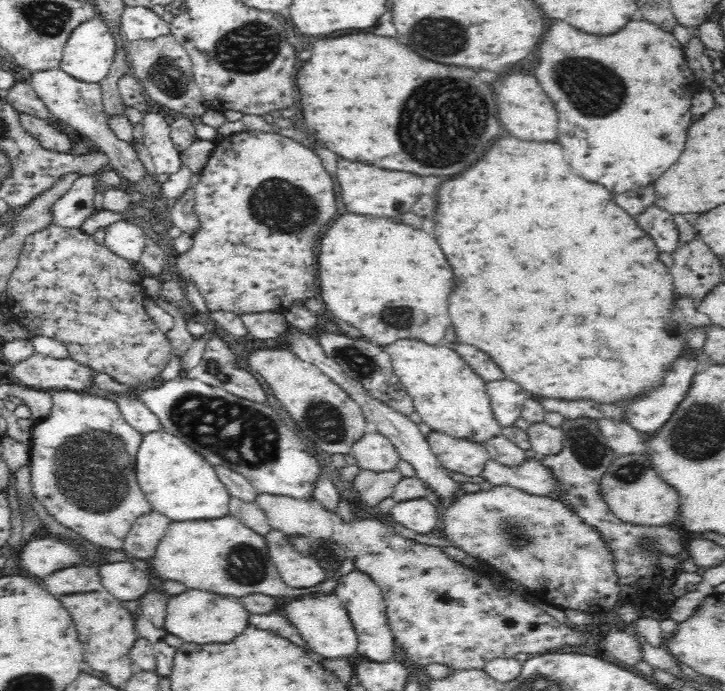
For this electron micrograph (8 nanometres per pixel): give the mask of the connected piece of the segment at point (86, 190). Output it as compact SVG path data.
M96 175L78 178L70 188L50 204L50 225L81 229L94 208Z

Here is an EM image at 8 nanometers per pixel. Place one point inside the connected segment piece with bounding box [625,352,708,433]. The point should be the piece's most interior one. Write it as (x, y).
(649, 413)

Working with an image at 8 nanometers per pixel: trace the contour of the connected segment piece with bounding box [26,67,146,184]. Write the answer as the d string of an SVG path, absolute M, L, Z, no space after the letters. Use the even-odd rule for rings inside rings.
M62 67L52 68L44 72L36 72L26 80L36 94L42 99L56 117L62 119L78 136L88 138L94 142L95 150L101 152L113 169L124 175L131 184L144 178L146 172L144 165L132 144L126 139L120 139L114 129L110 127L109 116L105 113L104 94L99 82L80 80L72 73L66 72Z

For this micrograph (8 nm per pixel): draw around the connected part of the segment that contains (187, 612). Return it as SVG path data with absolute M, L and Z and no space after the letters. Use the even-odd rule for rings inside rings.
M186 590L178 596L172 596L166 606L166 630L180 637L184 642L208 644L208 642L232 642L248 628L250 612L235 597L202 592L202 590Z

